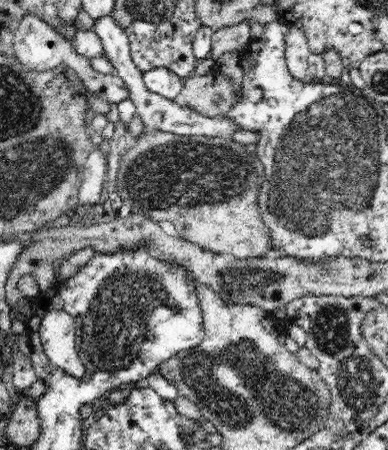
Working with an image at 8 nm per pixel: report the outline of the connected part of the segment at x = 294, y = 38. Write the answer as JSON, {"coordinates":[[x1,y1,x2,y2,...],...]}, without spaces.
{"coordinates":[[291,24,285,33,285,61,289,73,295,79,305,79,309,74,308,57,311,54,305,32]]}

